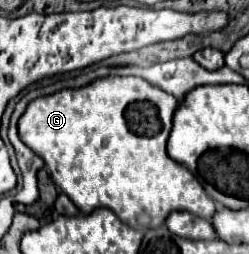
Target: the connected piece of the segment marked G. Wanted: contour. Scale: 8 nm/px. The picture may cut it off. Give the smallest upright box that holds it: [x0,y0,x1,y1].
[17,76,215,230]

